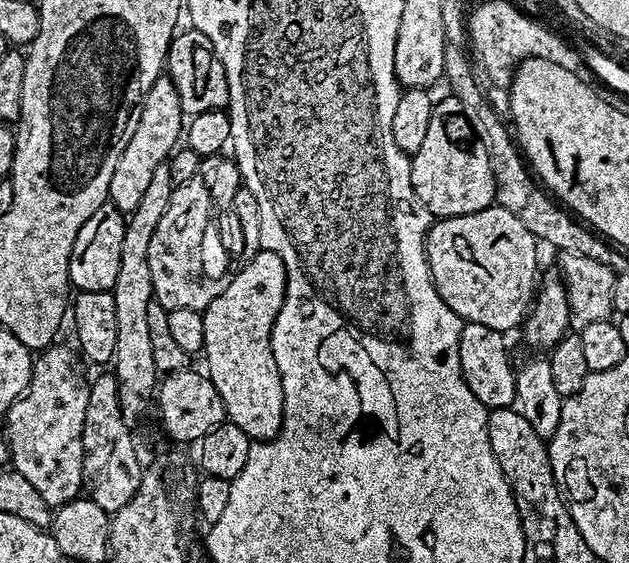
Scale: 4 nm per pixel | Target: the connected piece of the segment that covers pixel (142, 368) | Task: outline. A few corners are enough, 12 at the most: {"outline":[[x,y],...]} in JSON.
{"outline":[[158,164],[127,215],[110,291],[118,319],[118,404],[129,428],[158,384],[146,308],[150,239],[173,189]]}

